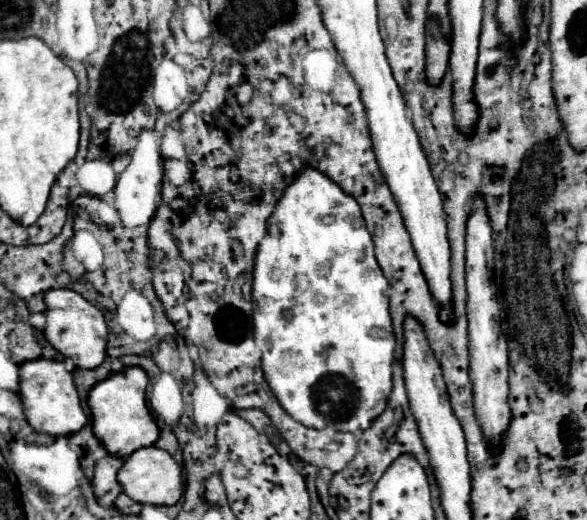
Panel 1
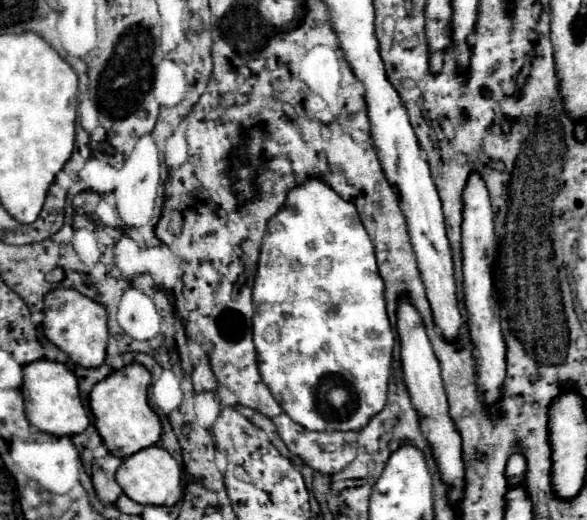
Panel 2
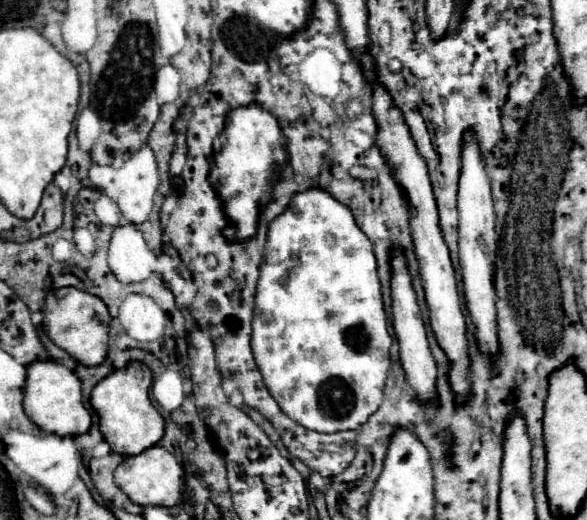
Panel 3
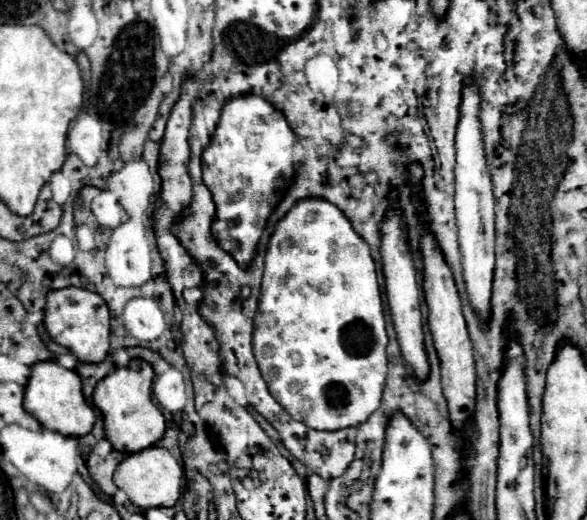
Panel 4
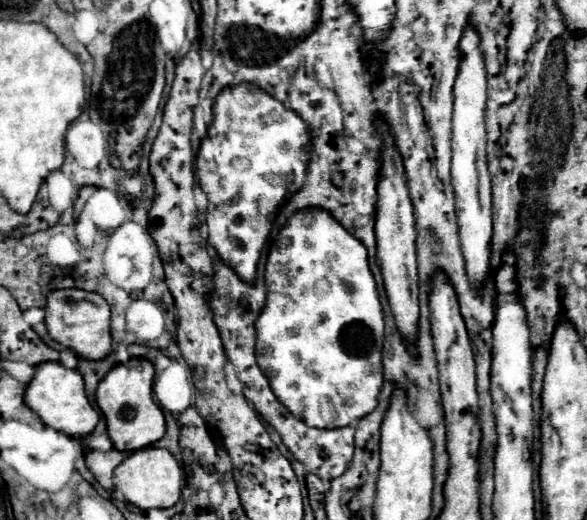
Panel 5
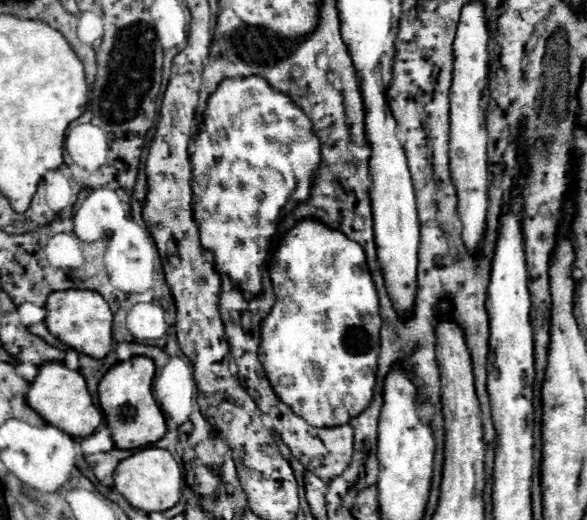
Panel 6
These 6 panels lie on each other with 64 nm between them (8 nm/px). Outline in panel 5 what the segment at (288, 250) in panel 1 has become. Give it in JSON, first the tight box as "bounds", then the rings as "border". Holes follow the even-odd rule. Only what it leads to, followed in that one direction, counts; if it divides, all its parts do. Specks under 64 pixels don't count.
{"bounds":[256,208,384,428],"border":[[[308,208],[296,212],[288,224],[280,230],[278,238],[272,244],[272,250],[268,254],[266,262],[266,286],[268,286],[268,300],[266,308],[262,310],[258,322],[256,322],[256,360],[260,370],[270,382],[272,392],[276,398],[298,418],[304,420],[312,428],[340,428],[350,426],[352,422],[364,418],[370,414],[378,404],[378,392],[382,388],[382,342],[384,342],[384,316],[380,298],[376,292],[376,282],[368,266],[368,254],[360,240],[356,240],[342,224],[338,224],[330,212],[320,208]]]}

